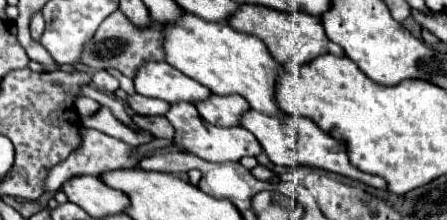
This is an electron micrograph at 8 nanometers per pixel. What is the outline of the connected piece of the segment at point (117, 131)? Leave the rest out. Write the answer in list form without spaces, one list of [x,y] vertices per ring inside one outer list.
[[[102,107],[102,109],[100,109],[96,115],[92,115],[92,117],[82,117],[82,121],[84,121],[86,127],[98,129],[98,131],[102,131],[102,133],[106,133],[106,135],[112,135],[112,137],[116,137],[116,139],[120,139],[120,141],[124,141],[124,143],[128,143],[128,145],[134,145],[134,147],[146,145],[146,143],[150,143],[150,141],[154,139],[150,133],[146,133],[146,131],[138,133],[138,131],[134,131],[132,127],[128,127],[126,123],[122,123],[120,119],[116,119],[116,117],[110,113],[108,107]]]

